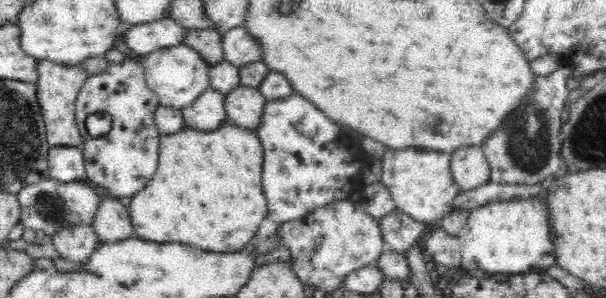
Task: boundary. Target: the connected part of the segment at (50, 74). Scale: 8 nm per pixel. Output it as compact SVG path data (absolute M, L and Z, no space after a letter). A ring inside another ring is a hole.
M39 60L36 66L37 102L47 129L47 143L50 146L81 146L82 136L75 120L75 101L84 80L89 76L85 69L56 63L50 60Z

